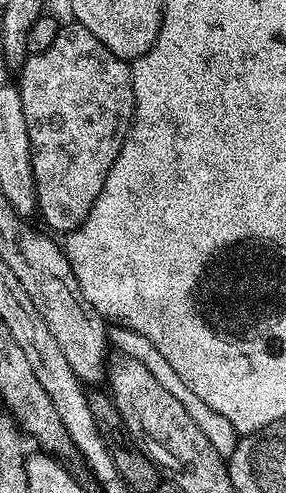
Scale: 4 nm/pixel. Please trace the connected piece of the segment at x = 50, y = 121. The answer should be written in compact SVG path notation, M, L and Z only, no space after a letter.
M64 23L46 51L33 53L25 59L18 73L18 86L22 115L26 115L26 131L30 135L36 208L53 234L73 233L86 215L90 215L90 207L94 207L106 183L106 175L110 175L110 167L114 167L114 159L118 159L128 137L132 116L136 114L132 70L129 62L115 57L97 37L86 31L86 27Z

